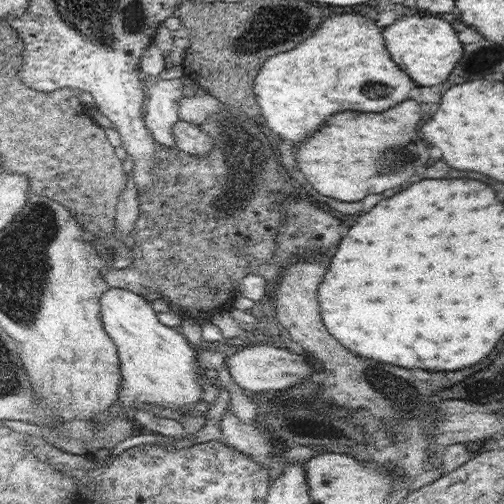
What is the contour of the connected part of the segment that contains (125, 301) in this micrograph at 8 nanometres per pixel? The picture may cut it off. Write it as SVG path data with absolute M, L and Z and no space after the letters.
M111 287L102 294L100 300L100 320L104 330L116 345L120 360L122 384L119 400L123 405L133 406L135 402L158 404L168 410L182 410L182 427L191 435L196 435L205 426L205 415L188 413L202 400L205 381L212 376L201 375L198 369L198 351L186 339L180 329L162 324L156 310L144 294L127 289Z

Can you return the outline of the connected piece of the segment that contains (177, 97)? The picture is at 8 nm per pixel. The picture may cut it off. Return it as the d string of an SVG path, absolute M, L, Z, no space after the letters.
M159 76L146 77L143 83L147 92L145 125L156 143L176 152L178 149L172 126L180 116L180 102L184 97L181 91L183 77L174 80L162 80Z

